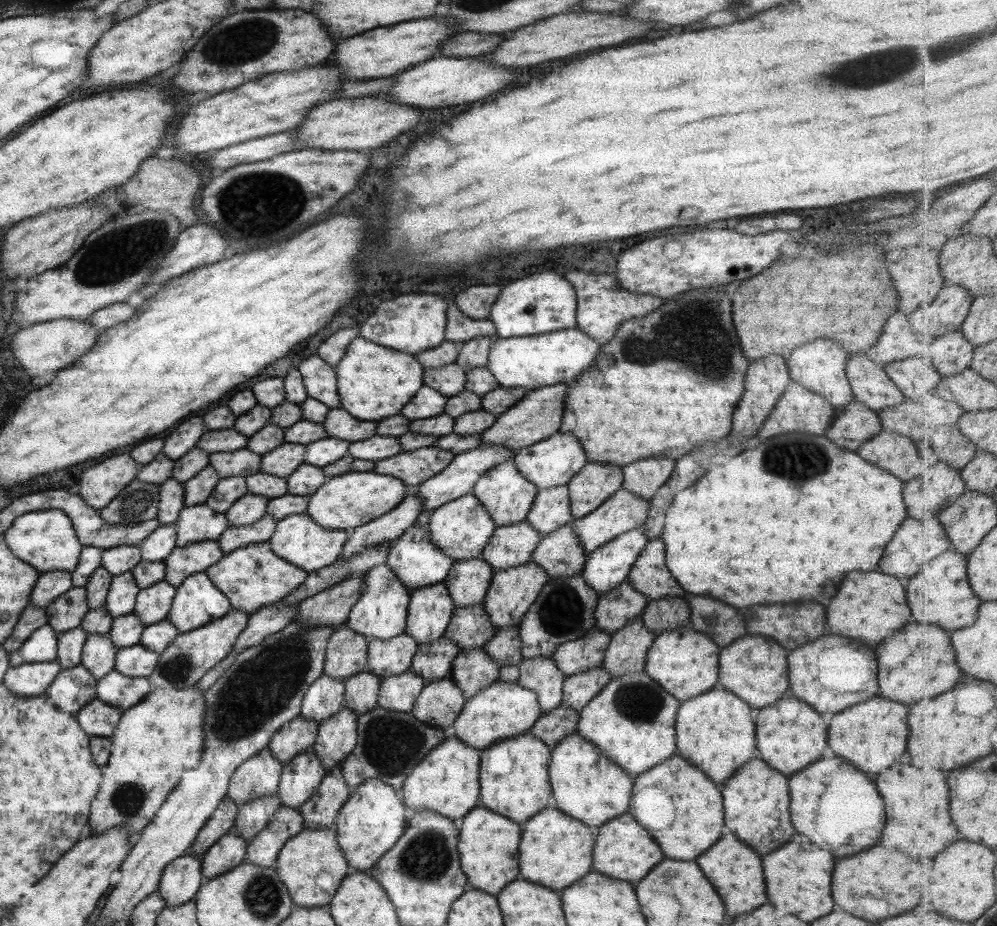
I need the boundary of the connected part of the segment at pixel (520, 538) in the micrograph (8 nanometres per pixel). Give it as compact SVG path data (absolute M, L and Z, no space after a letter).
M527 521L495 527L487 544L482 550L482 559L491 566L492 571L515 568L526 564L531 559L531 553L539 544L539 533Z

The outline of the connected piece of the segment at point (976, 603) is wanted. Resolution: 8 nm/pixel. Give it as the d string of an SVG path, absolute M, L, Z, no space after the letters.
M951 548L934 560L933 565L923 565L923 570L909 578L907 588L907 604L911 608L911 616L917 622L935 622L947 630L965 628L977 622L981 598L971 588L967 576L967 556Z

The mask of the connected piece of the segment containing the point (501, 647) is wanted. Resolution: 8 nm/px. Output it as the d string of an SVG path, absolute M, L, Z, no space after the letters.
M509 626L508 628L497 629L495 634L482 646L487 653L499 665L511 666L521 663L521 645L519 644L518 628Z

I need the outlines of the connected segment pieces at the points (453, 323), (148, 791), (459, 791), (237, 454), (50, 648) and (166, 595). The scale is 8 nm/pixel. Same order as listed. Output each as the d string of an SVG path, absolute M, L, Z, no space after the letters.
M449 302L446 310L444 338L447 342L462 344L479 336L494 336L496 328L488 319L471 320L459 312L455 302Z
M194 685L182 689L150 690L143 701L122 711L116 730L109 737L110 754L105 768L101 768L101 784L89 808L91 836L97 836L99 832L113 826L125 828L127 834L139 832L149 824L155 811L175 788L182 772L199 764L203 752L203 715L205 715L203 694L205 693L199 693Z
M448 731L446 738L408 773L399 790L399 797L408 813L425 809L458 823L473 807L479 806L478 766L479 751Z
M246 447L233 452L213 452L209 455L209 466L215 468L219 477L249 476L259 471L261 456L249 452Z
M48 625L37 628L17 650L9 653L9 667L56 660L57 636Z
M163 580L139 590L133 607L133 614L143 627L156 624L166 618L176 590Z

